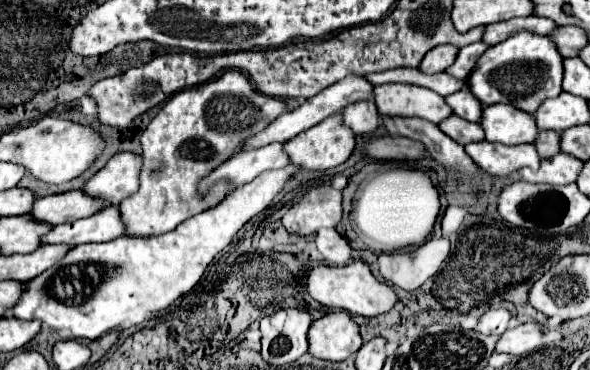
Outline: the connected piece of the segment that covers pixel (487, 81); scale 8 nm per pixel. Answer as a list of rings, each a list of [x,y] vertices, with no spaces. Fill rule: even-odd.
[[[519,32],[491,48],[487,48],[487,44],[483,44],[483,42],[463,46],[459,50],[455,64],[449,66],[445,72],[457,80],[465,80],[469,76],[467,78],[469,90],[475,94],[475,98],[479,98],[479,102],[483,106],[505,102],[523,112],[533,114],[545,98],[553,98],[561,92],[563,58],[557,52],[555,44],[549,40],[549,36]],[[477,58],[479,58],[479,62],[477,62]],[[473,66],[475,66],[475,70],[473,70]]]

